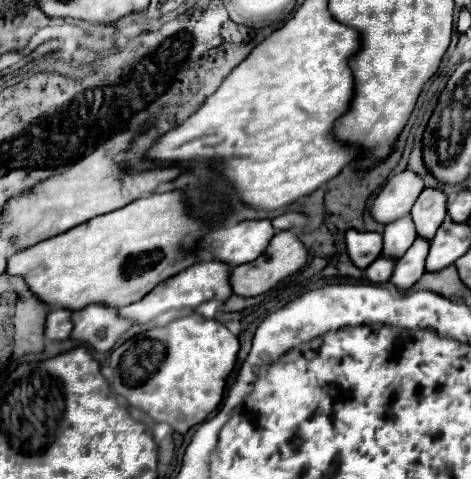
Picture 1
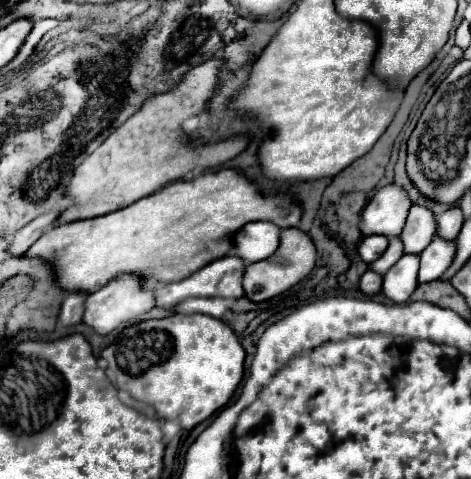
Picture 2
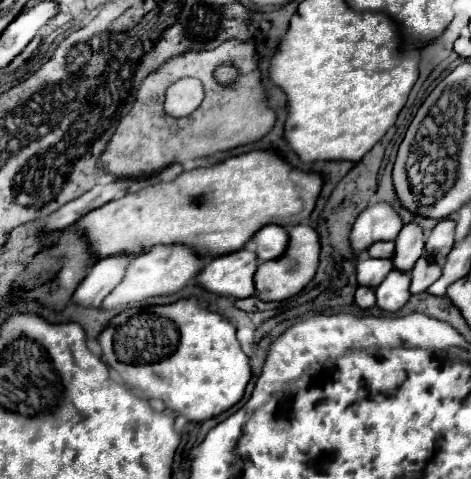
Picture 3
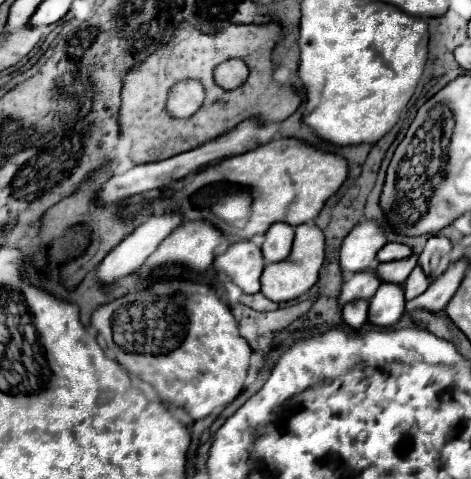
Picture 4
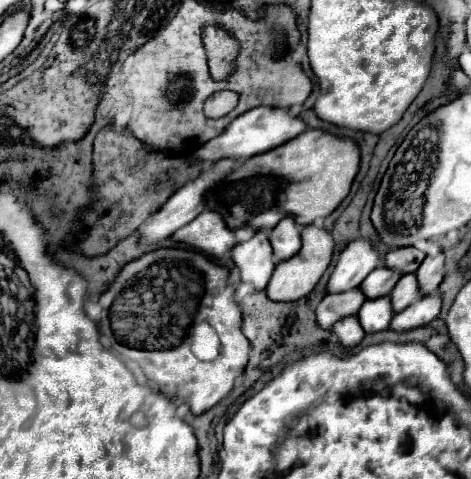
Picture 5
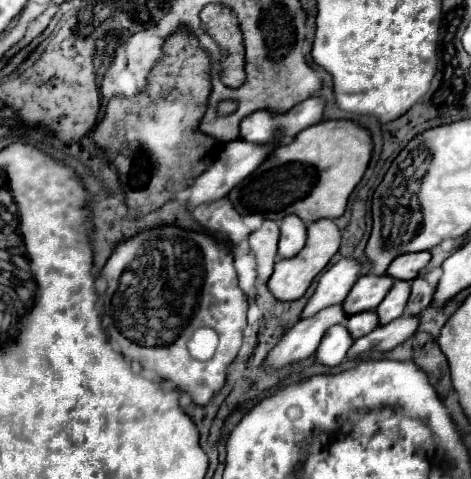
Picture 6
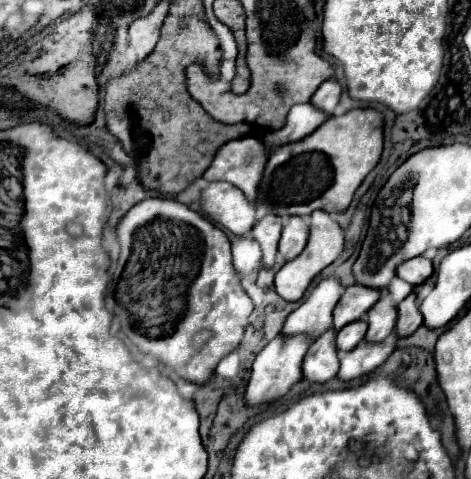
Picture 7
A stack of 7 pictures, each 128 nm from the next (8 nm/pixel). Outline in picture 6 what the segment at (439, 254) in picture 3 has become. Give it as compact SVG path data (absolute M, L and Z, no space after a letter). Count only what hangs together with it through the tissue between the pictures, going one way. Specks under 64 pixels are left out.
M424 272L418 278L414 278L412 280L412 294L410 294L410 300L408 300L406 314L420 314L422 310L426 310L426 306L432 302L434 292L436 292L436 286L432 286L426 280Z

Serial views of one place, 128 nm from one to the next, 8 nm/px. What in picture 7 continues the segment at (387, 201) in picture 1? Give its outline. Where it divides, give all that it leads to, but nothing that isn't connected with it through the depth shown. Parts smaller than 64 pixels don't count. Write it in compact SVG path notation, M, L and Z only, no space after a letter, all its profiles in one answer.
M326 276L318 282L318 286L312 290L312 294L306 298L304 306L298 308L298 312L292 312L282 328L282 334L298 334L308 332L314 338L318 338L322 332L326 332L332 326L332 310L334 304L344 294L344 286L338 276Z

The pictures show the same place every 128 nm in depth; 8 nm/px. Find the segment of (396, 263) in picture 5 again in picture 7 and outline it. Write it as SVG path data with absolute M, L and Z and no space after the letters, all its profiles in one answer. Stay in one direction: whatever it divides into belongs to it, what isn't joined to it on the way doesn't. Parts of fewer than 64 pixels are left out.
M416 256L414 260L406 260L404 264L400 264L396 268L396 276L410 282L410 284L414 284L414 286L418 286L426 278L430 278L432 272L434 272L432 262L426 256Z

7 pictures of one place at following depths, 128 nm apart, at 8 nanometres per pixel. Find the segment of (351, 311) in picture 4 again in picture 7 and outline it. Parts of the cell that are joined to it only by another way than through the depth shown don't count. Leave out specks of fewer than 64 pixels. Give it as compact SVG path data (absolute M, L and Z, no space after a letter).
M330 328L310 346L302 364L302 372L310 382L326 382L338 374L338 368L340 360L336 352L336 330Z

